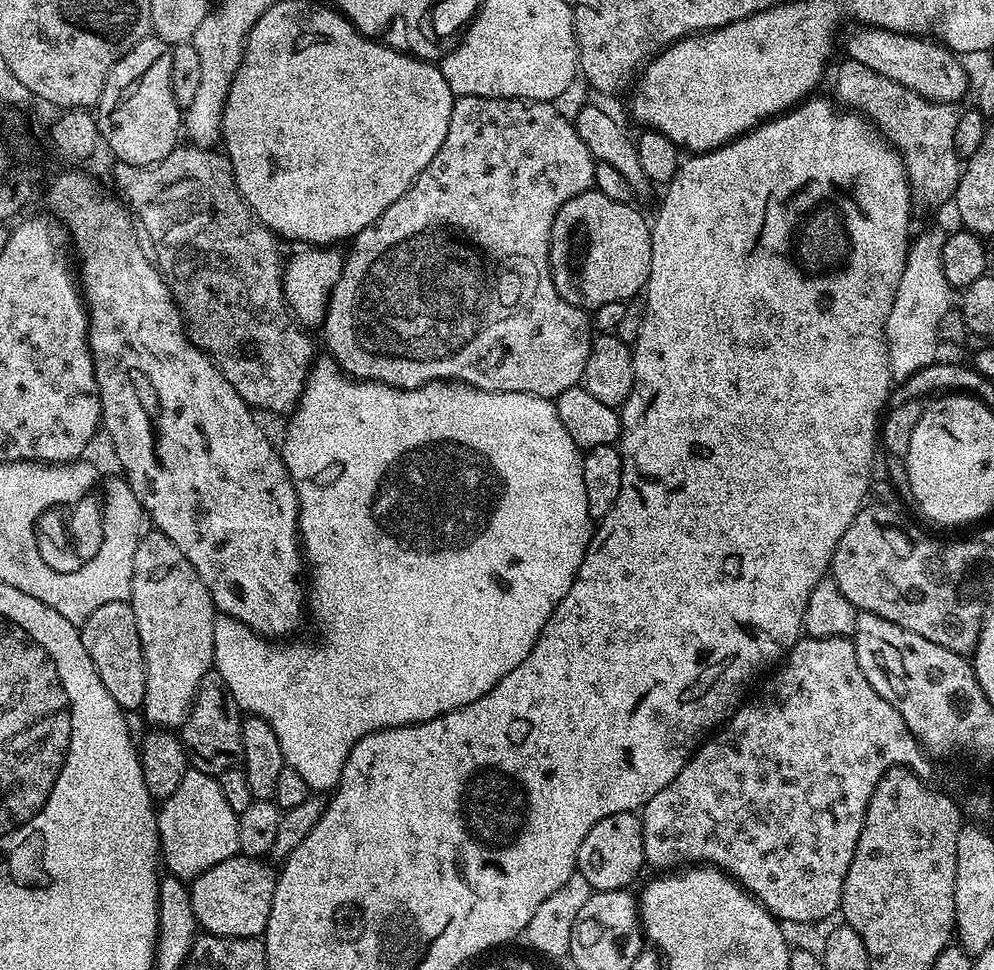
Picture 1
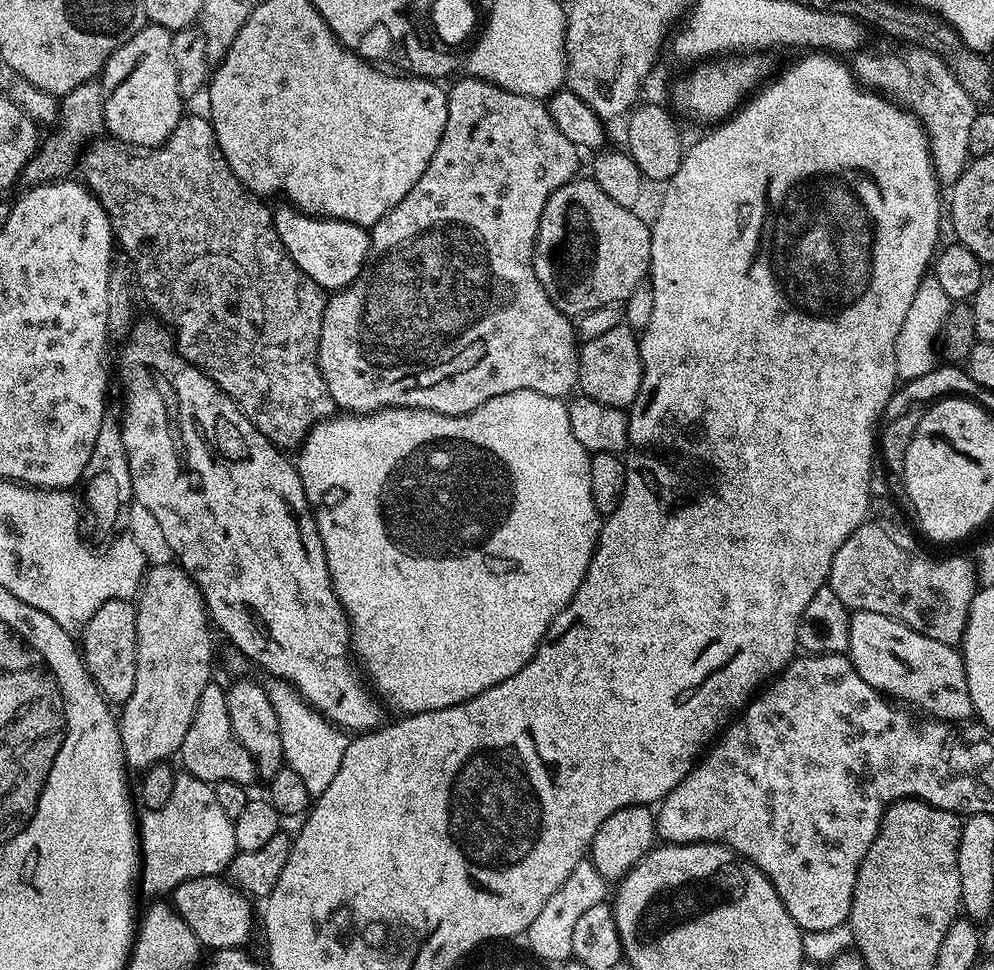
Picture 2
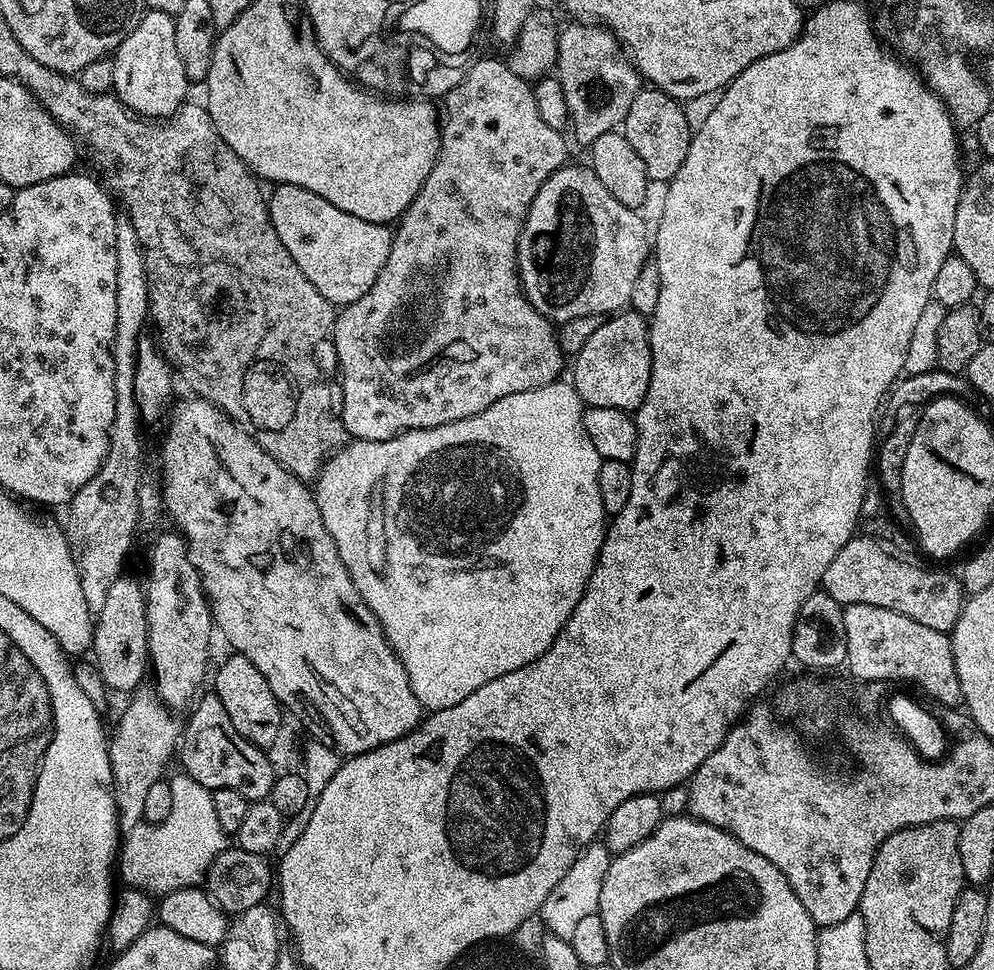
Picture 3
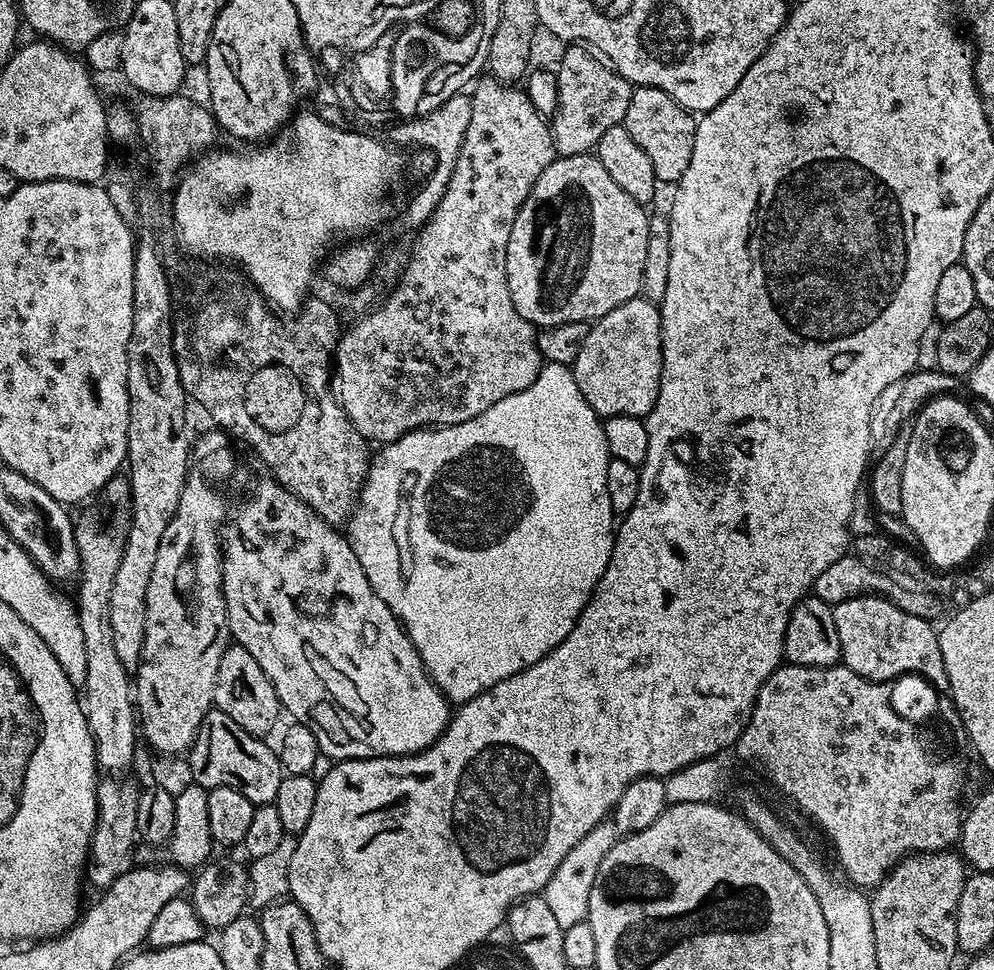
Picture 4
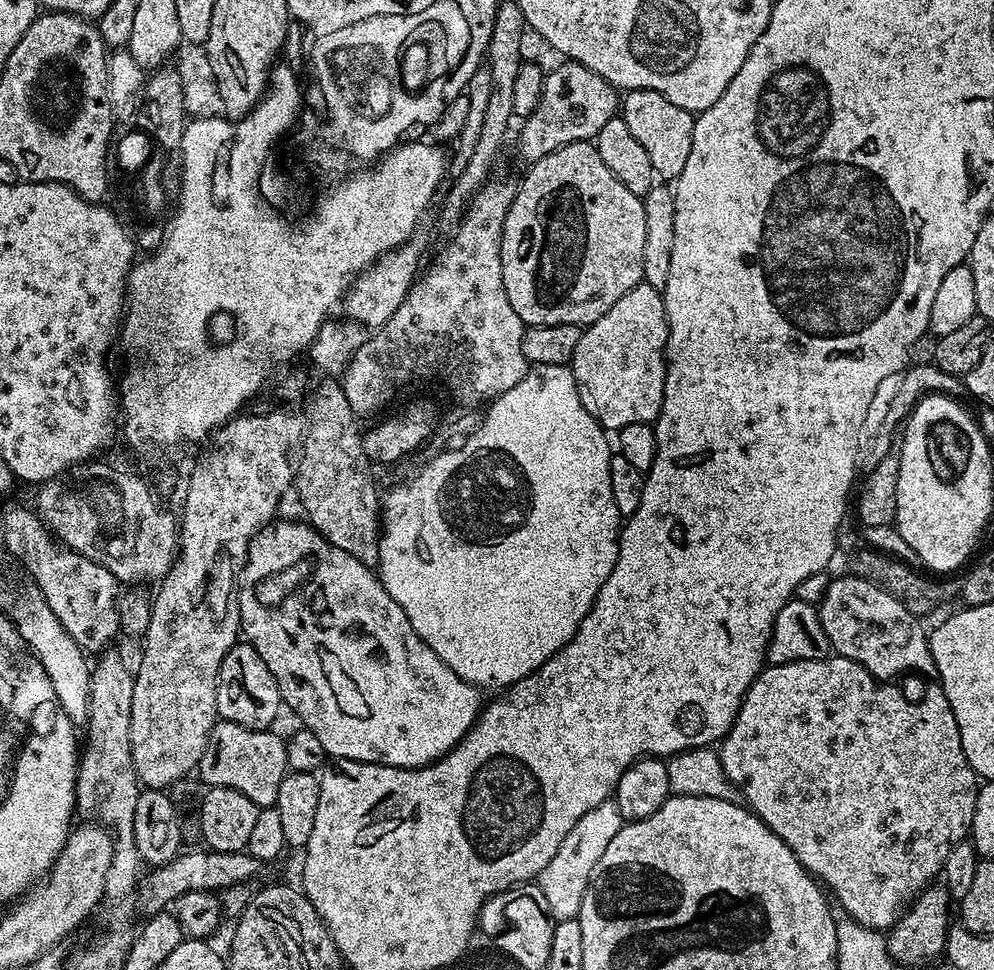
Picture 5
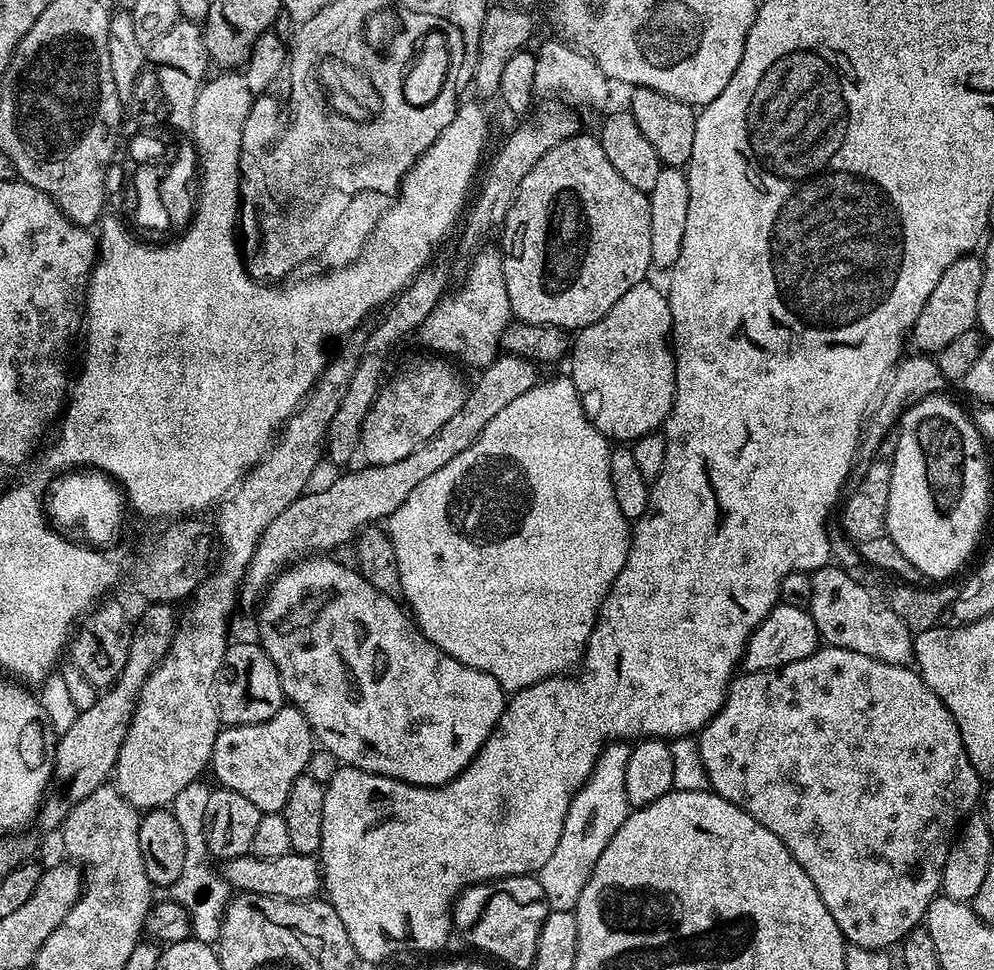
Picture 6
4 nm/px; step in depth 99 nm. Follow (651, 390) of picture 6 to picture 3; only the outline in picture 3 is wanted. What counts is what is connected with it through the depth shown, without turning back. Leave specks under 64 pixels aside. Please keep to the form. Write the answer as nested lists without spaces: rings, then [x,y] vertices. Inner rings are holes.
[[[621,310],[601,322],[586,346],[574,353],[576,361],[570,364],[570,383],[587,407],[610,406],[627,413],[639,408],[650,386],[652,355],[648,326],[649,321],[637,312]]]

